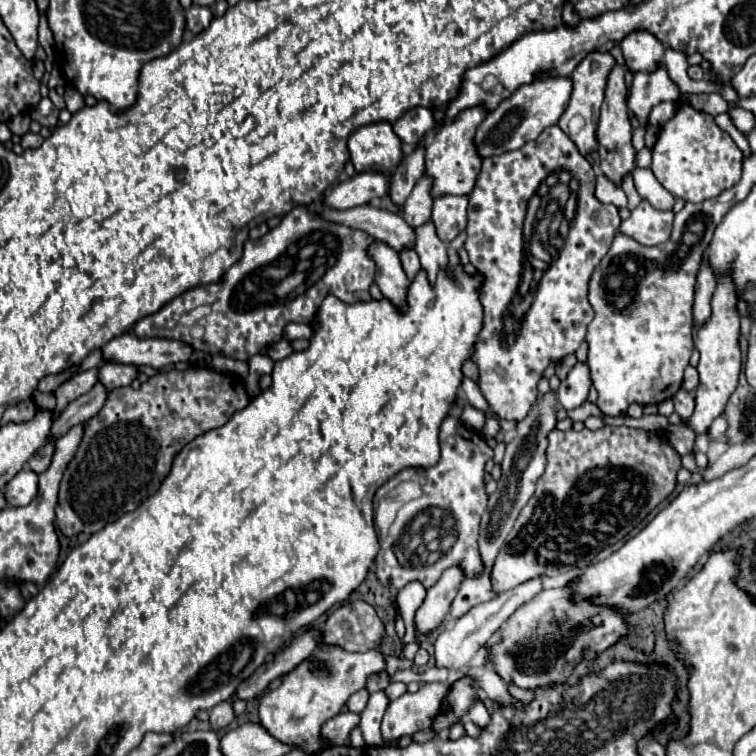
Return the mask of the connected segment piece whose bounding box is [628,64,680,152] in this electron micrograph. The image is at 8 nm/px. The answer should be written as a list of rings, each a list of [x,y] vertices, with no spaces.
[[[660,64],[654,72],[636,72],[632,82],[632,92],[628,98],[628,108],[640,120],[640,128],[632,134],[634,150],[640,152],[644,148],[644,128],[648,126],[648,114],[652,106],[660,102],[676,102],[680,100],[680,90],[668,76],[664,64]]]

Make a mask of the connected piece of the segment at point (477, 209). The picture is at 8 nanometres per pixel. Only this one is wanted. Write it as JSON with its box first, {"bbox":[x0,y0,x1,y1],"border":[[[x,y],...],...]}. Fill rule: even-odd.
{"bbox":[464,126,620,422],"border":[[[548,126],[536,142],[504,154],[504,158],[486,158],[482,162],[482,172],[468,200],[468,238],[464,244],[470,262],[484,276],[480,290],[484,324],[470,360],[478,366],[482,396],[502,420],[518,422],[528,414],[538,396],[536,384],[550,360],[566,356],[566,346],[578,348],[588,322],[594,318],[586,298],[588,280],[602,256],[606,256],[620,224],[618,208],[596,200],[594,186],[594,168],[558,126]],[[558,172],[570,172],[578,182],[576,210],[568,236],[552,254],[552,262],[544,270],[536,270],[524,252],[522,226],[530,198],[550,174]]]}

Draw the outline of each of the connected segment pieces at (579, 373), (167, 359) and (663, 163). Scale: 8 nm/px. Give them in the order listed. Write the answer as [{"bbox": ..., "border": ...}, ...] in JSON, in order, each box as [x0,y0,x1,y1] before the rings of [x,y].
[{"bbox":[558,362,592,410],"border":[[[576,362],[574,368],[568,372],[568,376],[560,382],[560,388],[558,388],[560,404],[566,410],[572,410],[572,408],[580,406],[582,402],[586,402],[590,386],[592,386],[592,380],[590,380],[588,364]]]},{"bbox":[102,334,192,368],"border":[[[124,334],[112,338],[102,346],[102,360],[112,364],[136,364],[164,368],[176,362],[188,362],[192,354],[190,346],[176,340],[164,338],[138,338],[134,334]]]},{"bbox":[652,102,744,202],"border":[[[680,102],[674,118],[670,118],[658,136],[656,146],[652,148],[652,172],[656,176],[656,180],[676,198],[684,198],[686,202],[702,202],[708,198],[714,198],[718,194],[722,194],[724,190],[732,188],[734,184],[738,184],[740,174],[742,174],[742,162],[744,156],[740,152],[740,148],[734,144],[734,140],[728,136],[728,132],[724,132],[722,128],[716,126],[714,118],[710,114],[704,114],[696,108],[692,108],[688,102]]]}]

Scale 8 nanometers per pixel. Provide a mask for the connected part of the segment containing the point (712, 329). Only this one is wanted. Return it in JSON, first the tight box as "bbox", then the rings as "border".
{"bbox":[688,276,740,436],"border":[[[728,276],[718,280],[716,294],[712,296],[712,318],[698,330],[696,338],[696,348],[700,352],[700,364],[698,364],[698,374],[700,374],[700,384],[694,392],[696,398],[696,408],[694,414],[688,420],[690,430],[694,430],[696,436],[706,434],[712,422],[722,416],[726,402],[732,394],[732,390],[738,384],[738,374],[740,374],[740,348],[738,348],[738,336],[740,336],[740,316],[736,314],[736,302],[738,296],[734,292],[732,280]]]}

